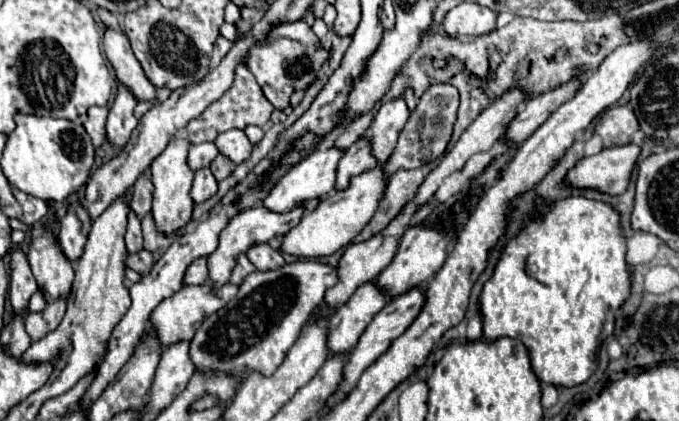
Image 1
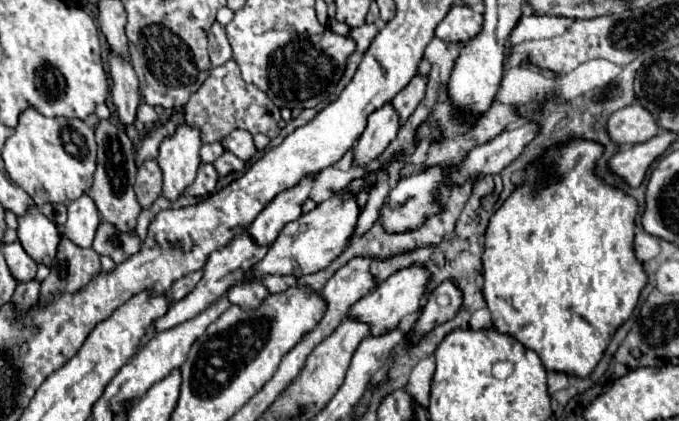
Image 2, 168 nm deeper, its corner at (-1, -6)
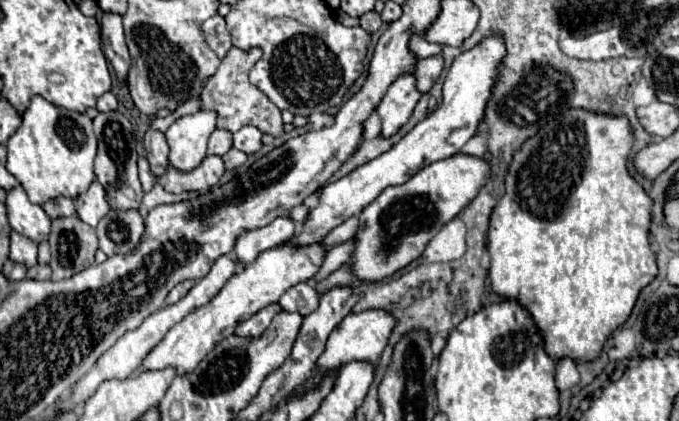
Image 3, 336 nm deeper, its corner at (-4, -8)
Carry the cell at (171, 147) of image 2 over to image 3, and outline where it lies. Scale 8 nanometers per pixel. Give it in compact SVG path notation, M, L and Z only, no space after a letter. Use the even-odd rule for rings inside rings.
M198 110L196 114L178 118L166 130L166 142L170 146L170 166L174 170L190 172L206 158L206 144L216 128L216 114Z

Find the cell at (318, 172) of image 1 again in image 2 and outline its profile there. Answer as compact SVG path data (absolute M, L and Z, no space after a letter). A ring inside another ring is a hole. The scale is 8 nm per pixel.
M309 176L301 180L295 188L281 192L259 216L257 220L247 228L247 234L251 240L259 246L271 244L275 236L281 232L281 228L301 216L301 204L309 198L311 186L315 176Z

